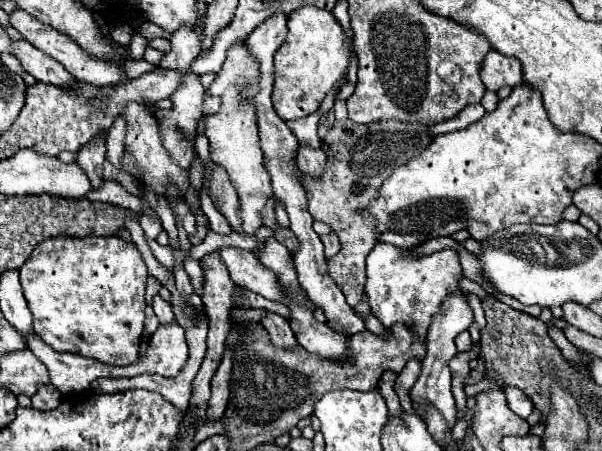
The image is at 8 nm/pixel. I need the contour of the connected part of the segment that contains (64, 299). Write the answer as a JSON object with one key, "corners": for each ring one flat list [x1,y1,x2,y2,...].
{"corners":[[50,238,34,248,20,272,24,298,34,316,36,334,54,350,94,358,104,364,126,366,138,358,144,330,144,290,148,270,142,254,122,238]]}

